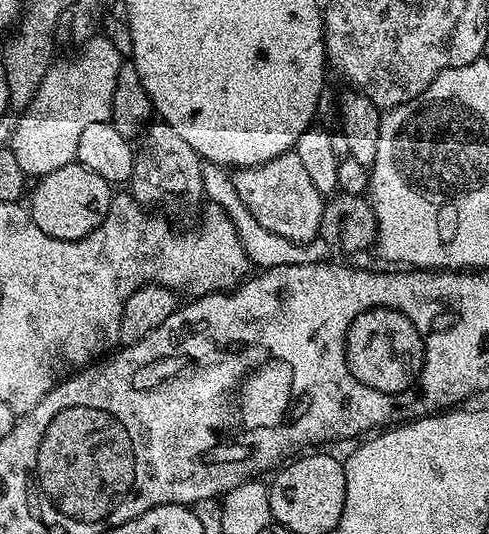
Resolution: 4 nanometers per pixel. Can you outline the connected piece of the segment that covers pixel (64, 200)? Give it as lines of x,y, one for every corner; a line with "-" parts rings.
76,161
38,178
35,185
37,185
37,188
34,189
33,196
31,196
31,191
28,196
28,199
30,199
27,199
29,213
35,221
35,225
39,225
39,229
43,229
43,233
47,233
56,239
82,239
87,237
87,233
94,231
103,221
103,217
107,217
107,209
115,194
111,184
103,181
103,177
99,177
99,173
91,173
91,169
87,169
83,164

